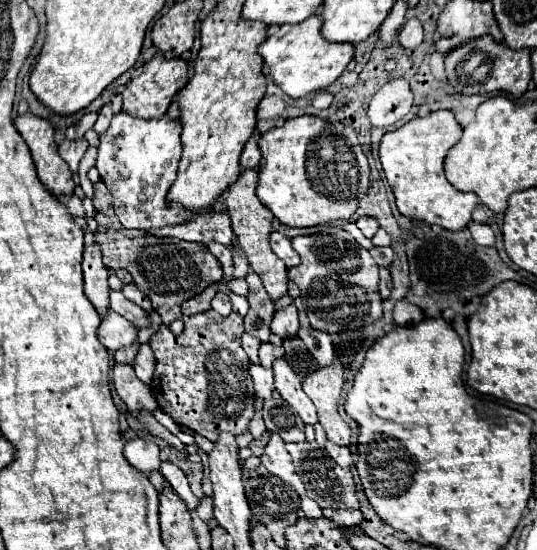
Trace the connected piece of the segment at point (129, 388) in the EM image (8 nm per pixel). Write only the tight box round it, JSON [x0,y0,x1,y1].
[113,364,157,416]

